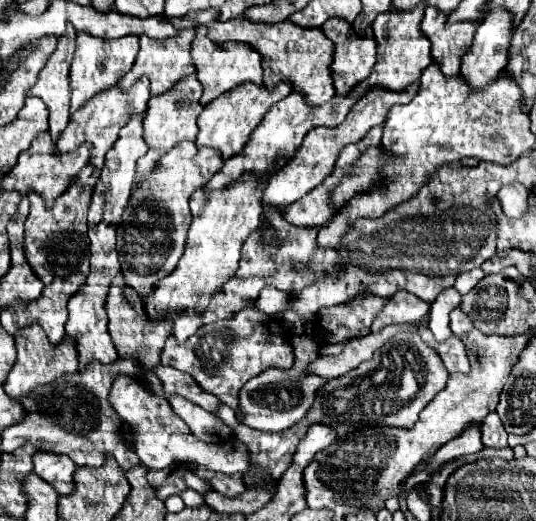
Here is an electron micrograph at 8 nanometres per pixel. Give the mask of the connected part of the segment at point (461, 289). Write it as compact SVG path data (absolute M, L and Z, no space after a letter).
M473 268L473 270L469 270L469 272L463 272L463 274L457 276L455 290L457 290L459 294L467 294L483 276L485 276L485 274L483 274L481 268Z

